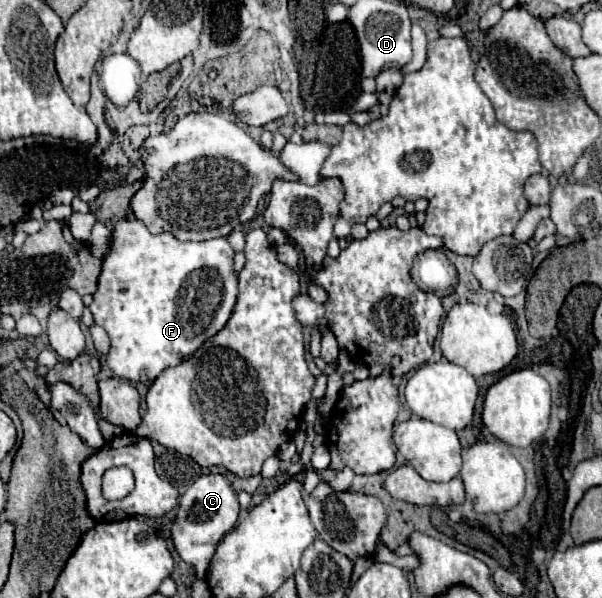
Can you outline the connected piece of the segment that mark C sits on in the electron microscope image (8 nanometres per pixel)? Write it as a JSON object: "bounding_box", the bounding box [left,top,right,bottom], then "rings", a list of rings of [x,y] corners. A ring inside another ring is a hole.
{"bounding_box":[172,474,238,578],"rings":[[[208,474],[200,476],[180,498],[178,514],[172,526],[172,540],[180,554],[180,558],[198,570],[198,578],[206,576],[206,570],[210,566],[210,560],[216,552],[218,542],[222,536],[234,528],[238,520],[238,496],[234,488],[228,484],[228,480],[220,474]]]}

